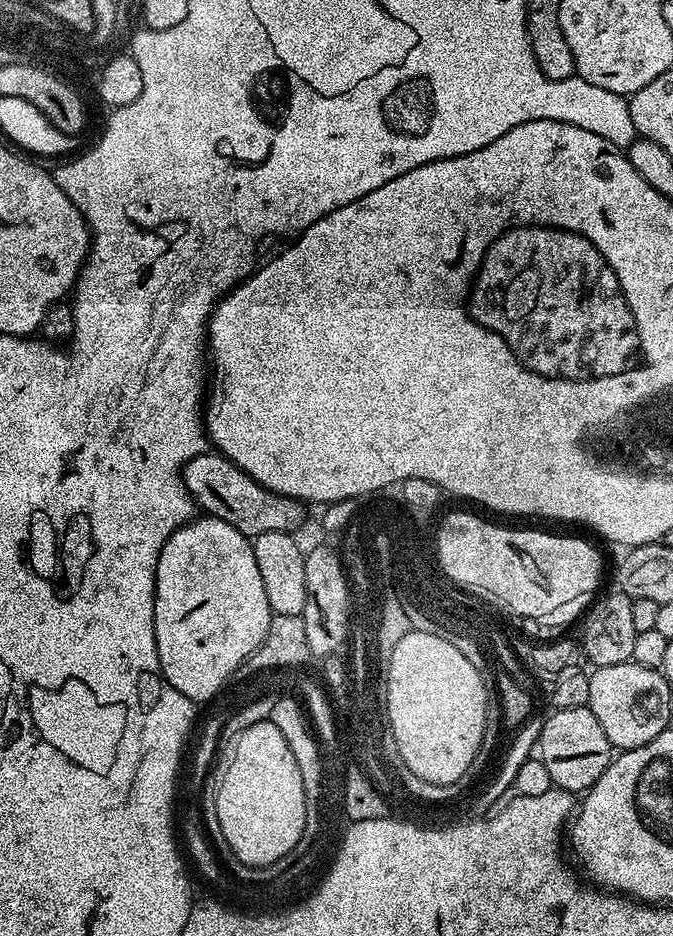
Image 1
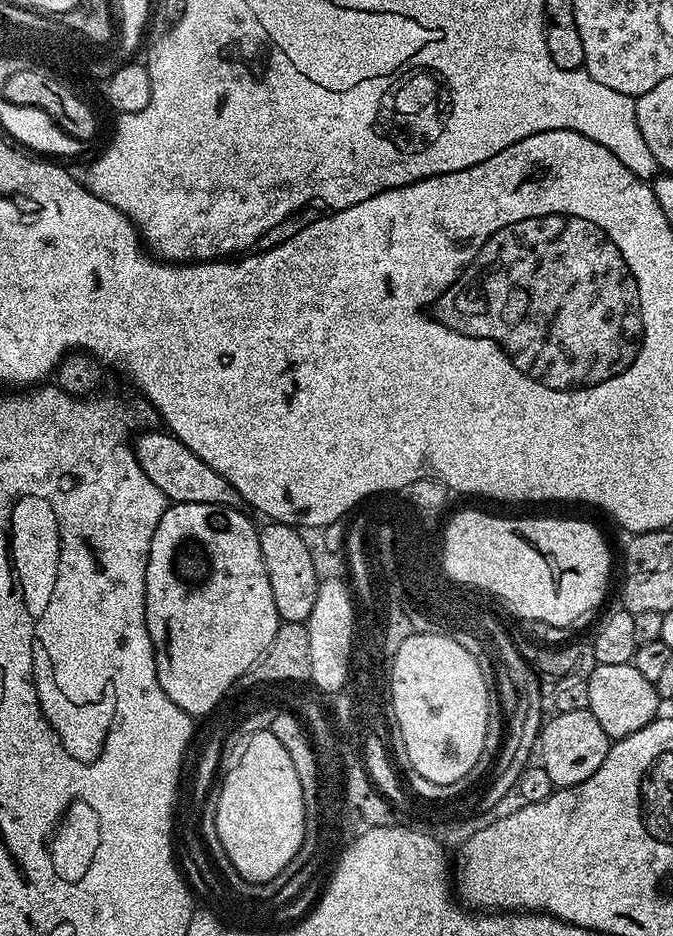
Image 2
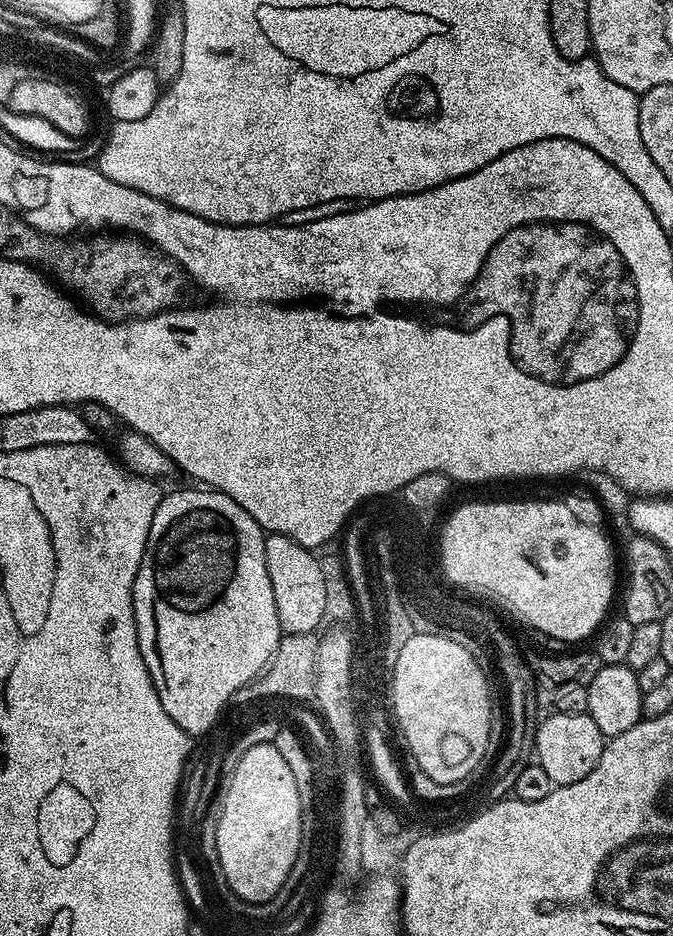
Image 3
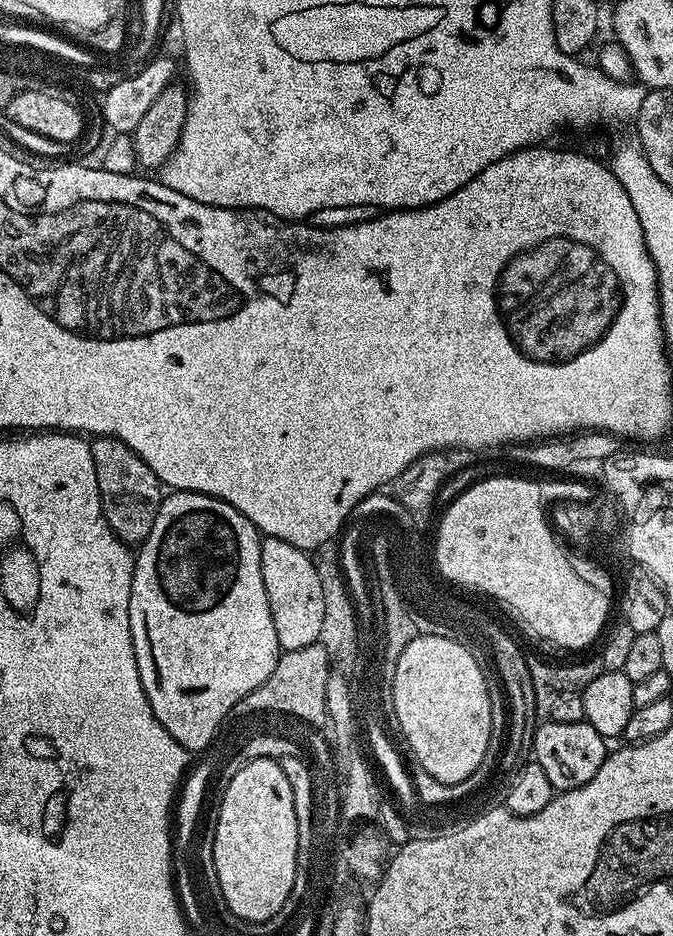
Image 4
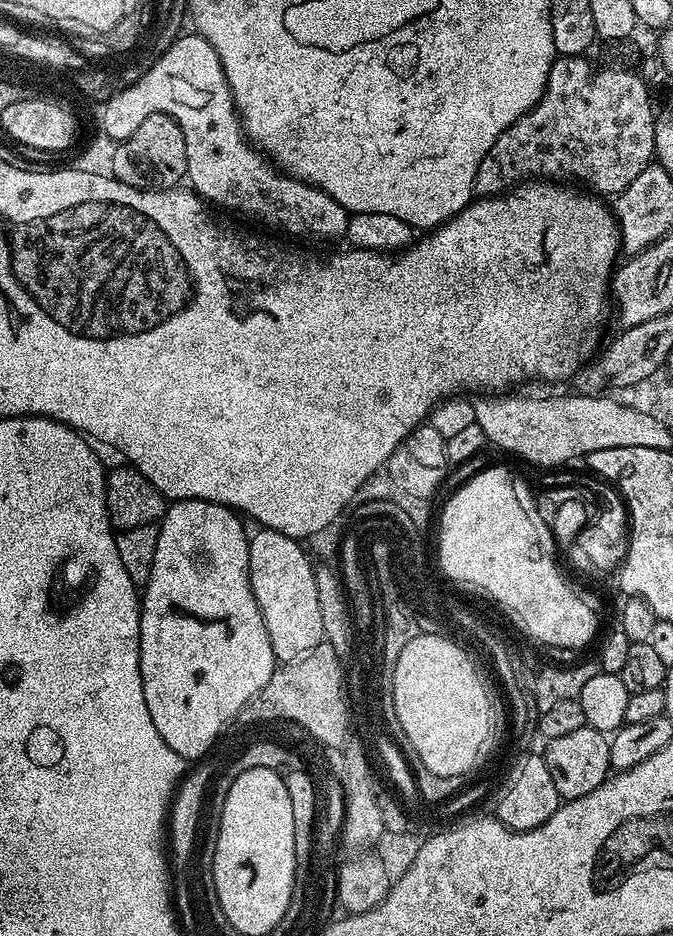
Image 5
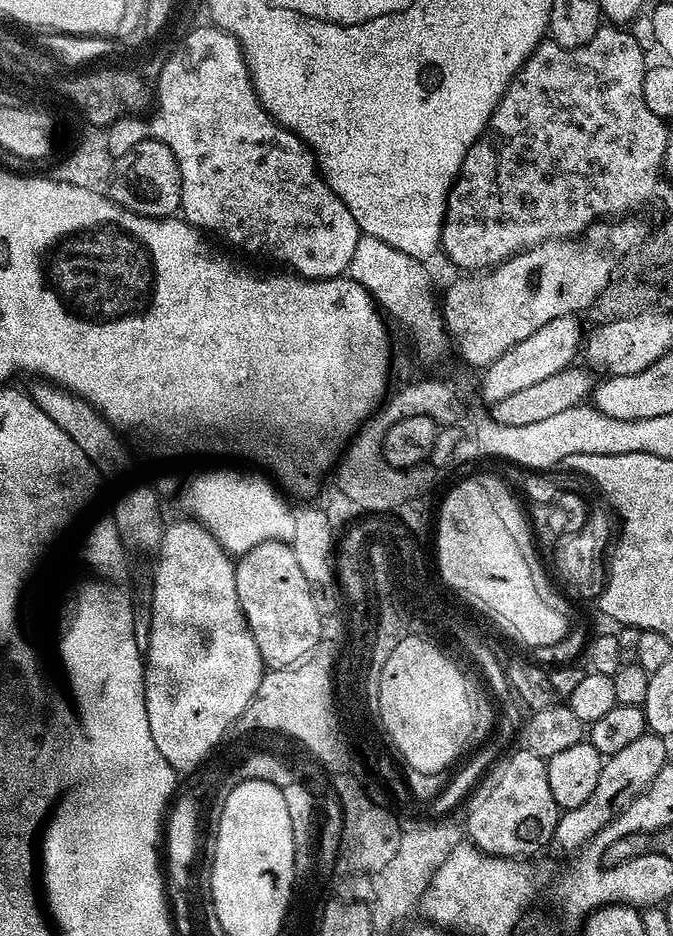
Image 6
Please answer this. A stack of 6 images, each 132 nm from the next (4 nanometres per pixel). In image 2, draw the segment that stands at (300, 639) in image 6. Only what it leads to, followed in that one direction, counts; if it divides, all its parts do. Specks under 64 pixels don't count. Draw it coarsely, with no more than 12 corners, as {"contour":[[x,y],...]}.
{"contour":[[259,529],[283,623],[303,624],[321,580],[300,529]]}

